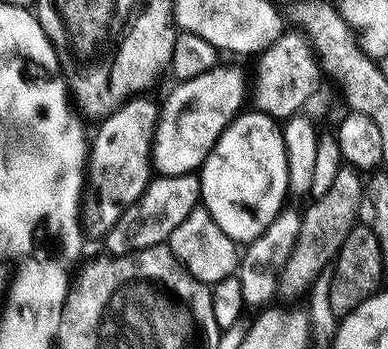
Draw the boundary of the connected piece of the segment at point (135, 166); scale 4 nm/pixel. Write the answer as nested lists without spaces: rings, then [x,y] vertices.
[[[136,97],[123,104],[98,124],[99,132],[89,145],[89,158],[85,164],[85,198],[81,203],[81,227],[93,238],[102,240],[113,225],[141,197],[153,178],[151,140],[159,122],[160,108],[147,97]]]

